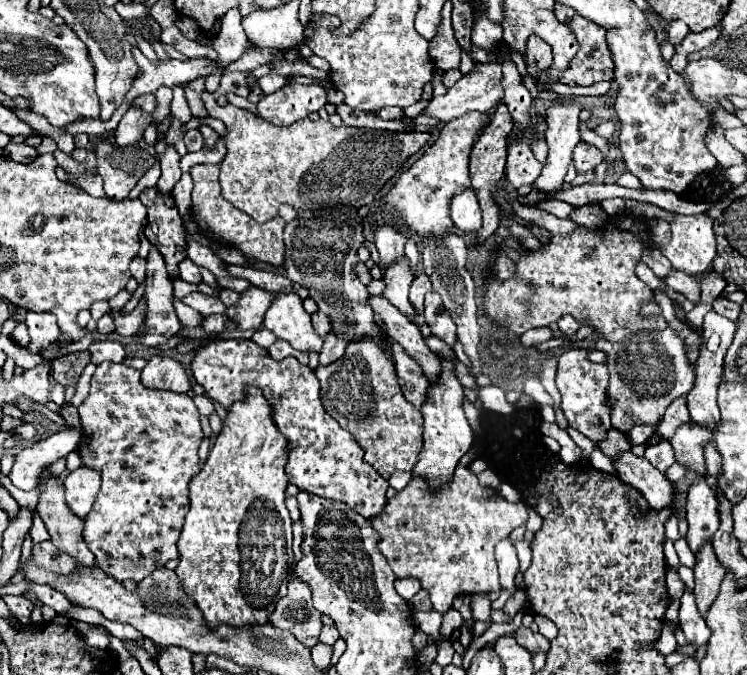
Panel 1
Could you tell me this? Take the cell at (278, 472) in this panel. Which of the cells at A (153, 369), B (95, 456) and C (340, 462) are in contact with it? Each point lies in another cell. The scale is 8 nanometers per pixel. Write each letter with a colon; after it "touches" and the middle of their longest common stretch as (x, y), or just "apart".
A: apart
B: touches (187, 512)
C: touches (272, 418)

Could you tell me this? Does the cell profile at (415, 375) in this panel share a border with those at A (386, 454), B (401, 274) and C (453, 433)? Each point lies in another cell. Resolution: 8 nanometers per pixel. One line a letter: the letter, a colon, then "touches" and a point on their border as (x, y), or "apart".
A: touches (400, 385)
B: apart
C: touches (425, 395)

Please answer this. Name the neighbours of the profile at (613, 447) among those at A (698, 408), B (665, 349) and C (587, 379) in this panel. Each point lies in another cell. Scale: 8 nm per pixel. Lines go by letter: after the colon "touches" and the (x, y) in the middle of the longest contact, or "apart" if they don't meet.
A: apart
B: touches (619, 430)
C: touches (605, 438)

